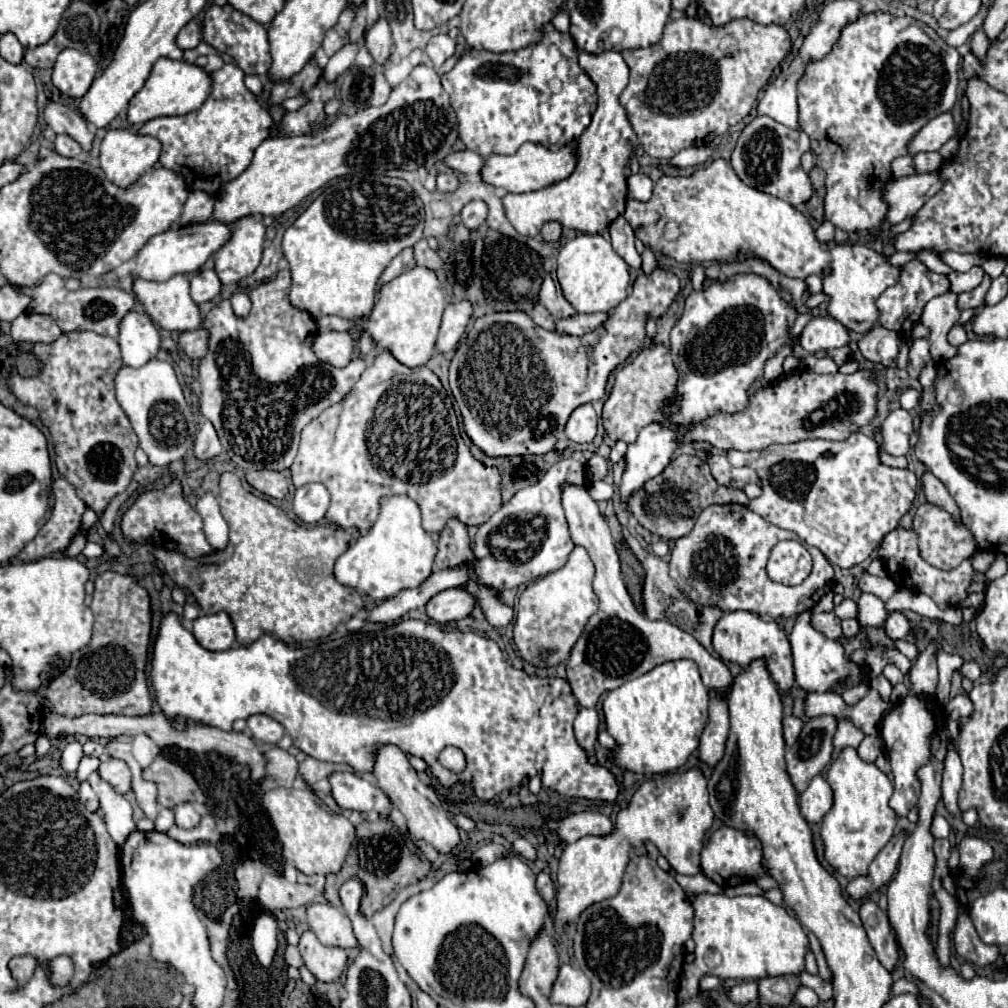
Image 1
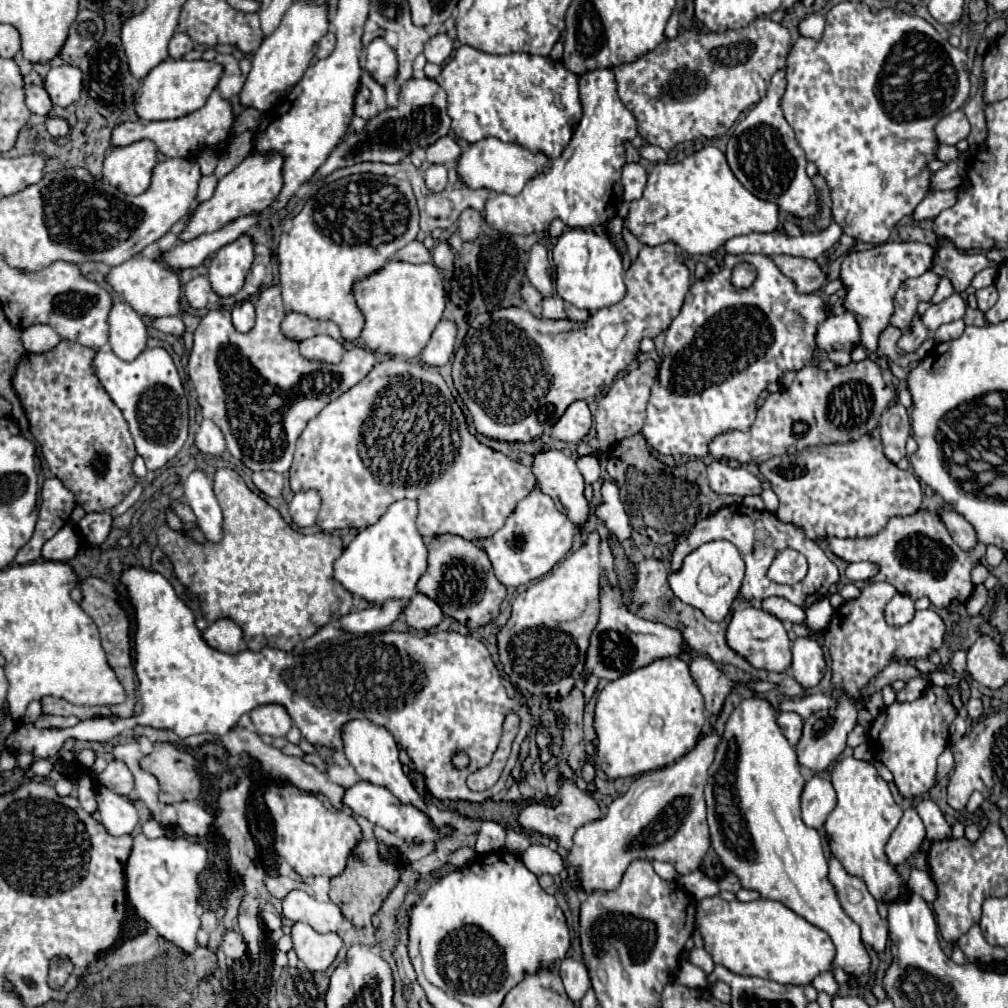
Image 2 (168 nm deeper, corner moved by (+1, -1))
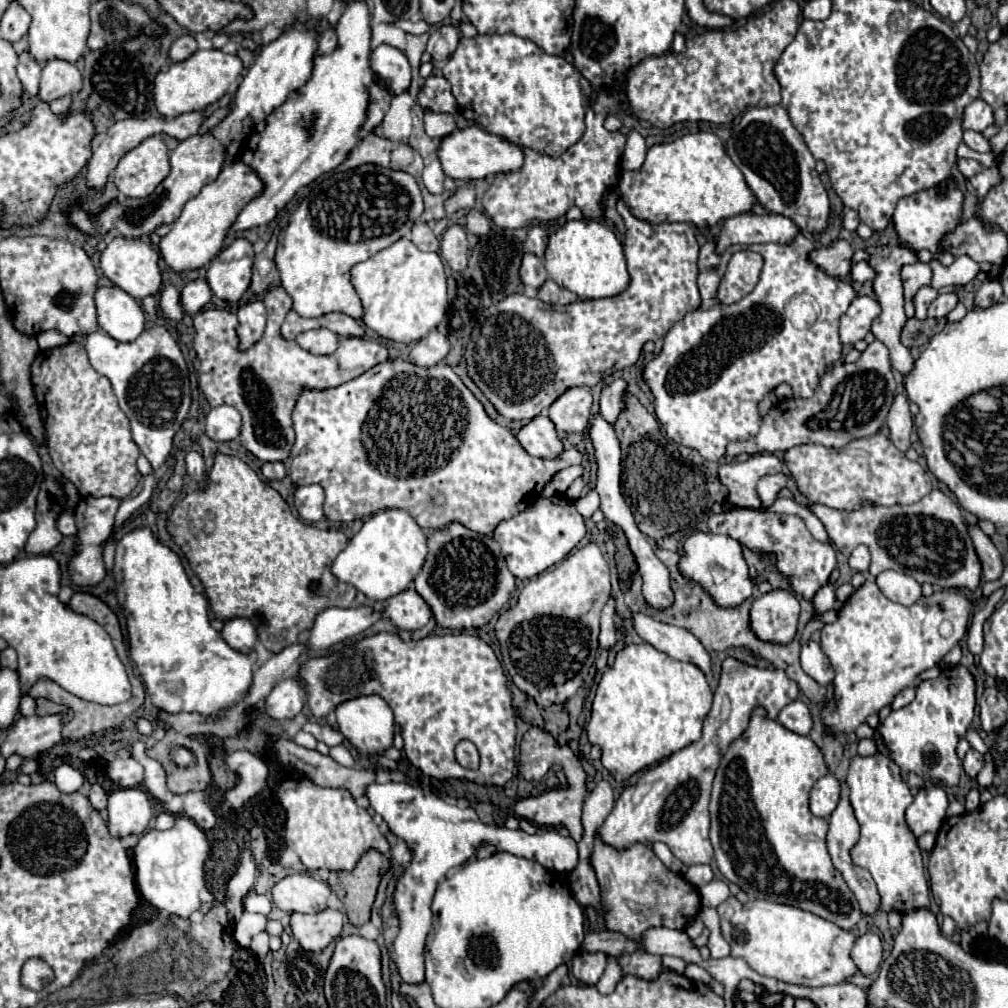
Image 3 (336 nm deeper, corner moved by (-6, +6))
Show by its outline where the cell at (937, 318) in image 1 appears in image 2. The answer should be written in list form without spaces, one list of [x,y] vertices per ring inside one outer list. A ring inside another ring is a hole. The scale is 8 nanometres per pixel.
[[[940,277],[940,283],[938,283],[938,289],[936,289],[934,297],[932,297],[932,303],[940,303],[942,299],[950,297],[952,293],[954,293],[954,287],[952,287],[950,279],[948,277]]]

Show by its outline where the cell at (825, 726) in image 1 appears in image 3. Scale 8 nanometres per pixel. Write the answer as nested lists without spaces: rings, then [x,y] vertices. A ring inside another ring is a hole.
[[[865,582],[857,588],[849,600],[843,602],[837,620],[825,624],[821,630],[821,648],[827,654],[835,670],[835,698],[821,710],[821,720],[827,734],[847,734],[855,732],[859,724],[865,722],[869,714],[877,714],[885,704],[891,704],[893,698],[907,686],[917,684],[917,674],[933,668],[939,660],[959,644],[969,626],[969,600],[959,594],[959,590],[939,590],[933,596],[921,596],[913,606],[901,606],[891,602],[877,588],[875,582]]]

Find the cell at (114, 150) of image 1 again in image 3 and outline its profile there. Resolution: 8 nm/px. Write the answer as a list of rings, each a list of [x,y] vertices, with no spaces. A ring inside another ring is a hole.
[[[159,136],[145,138],[129,150],[113,170],[119,192],[133,198],[149,196],[169,174],[169,150]]]

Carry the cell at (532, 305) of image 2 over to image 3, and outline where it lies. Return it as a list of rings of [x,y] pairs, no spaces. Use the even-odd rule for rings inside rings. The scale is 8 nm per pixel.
[[[525,254],[521,264],[521,282],[525,286],[533,286],[535,290],[539,290],[545,280],[547,280],[547,270],[543,266],[543,260],[533,254]]]

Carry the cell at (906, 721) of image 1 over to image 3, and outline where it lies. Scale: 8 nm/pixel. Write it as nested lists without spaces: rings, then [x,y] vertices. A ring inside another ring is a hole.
[[[945,668],[939,678],[925,680],[917,686],[915,700],[891,714],[877,726],[885,748],[903,774],[915,772],[939,786],[957,786],[961,776],[961,760],[955,754],[957,742],[965,736],[975,714],[975,682],[967,668]]]

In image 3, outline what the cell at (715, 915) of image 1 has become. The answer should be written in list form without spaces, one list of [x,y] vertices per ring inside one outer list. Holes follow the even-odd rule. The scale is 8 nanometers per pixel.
[[[735,896],[719,904],[717,912],[721,918],[721,934],[731,946],[731,956],[743,958],[763,976],[803,986],[827,986],[839,984],[857,972],[849,956],[855,942],[853,932],[845,932],[811,912],[767,900],[741,904]]]

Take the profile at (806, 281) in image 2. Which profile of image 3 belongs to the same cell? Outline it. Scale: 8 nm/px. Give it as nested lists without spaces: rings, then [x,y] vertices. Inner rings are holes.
[[[837,240],[835,244],[831,244],[831,246],[827,246],[827,248],[811,250],[809,258],[811,258],[811,262],[815,262],[815,266],[819,266],[819,270],[823,270],[827,276],[845,278],[845,276],[849,276],[849,272],[851,272],[851,254],[853,254],[853,248],[849,246],[849,242]]]

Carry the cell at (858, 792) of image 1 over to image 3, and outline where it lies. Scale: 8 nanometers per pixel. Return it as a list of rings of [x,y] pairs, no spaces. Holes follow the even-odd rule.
[[[881,752],[873,756],[853,756],[849,762],[847,786],[855,818],[861,826],[861,836],[851,848],[851,858],[857,866],[867,868],[877,888],[881,888],[881,910],[905,914],[915,908],[929,908],[921,850],[905,824],[905,810],[913,802],[913,796],[903,782],[899,766]]]

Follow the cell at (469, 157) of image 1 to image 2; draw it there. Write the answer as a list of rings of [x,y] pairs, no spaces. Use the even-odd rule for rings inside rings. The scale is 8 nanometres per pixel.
[[[446,135],[446,137],[440,137],[438,141],[434,141],[426,149],[426,159],[430,163],[442,163],[442,165],[446,165],[446,163],[456,163],[458,157],[460,157],[460,153],[462,153],[460,145],[450,135]]]

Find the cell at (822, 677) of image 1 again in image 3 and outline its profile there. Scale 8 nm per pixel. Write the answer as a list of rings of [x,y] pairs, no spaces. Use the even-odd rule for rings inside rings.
[[[813,640],[801,646],[801,666],[805,674],[817,680],[821,686],[827,686],[833,680],[833,668],[829,664],[829,658],[823,654],[821,646]]]

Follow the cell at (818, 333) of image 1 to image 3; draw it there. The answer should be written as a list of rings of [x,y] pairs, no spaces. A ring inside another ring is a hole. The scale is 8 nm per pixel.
[[[857,296],[849,310],[841,316],[839,322],[839,338],[843,344],[855,344],[863,340],[865,334],[871,330],[871,322],[879,316],[881,308],[875,298],[871,296]]]

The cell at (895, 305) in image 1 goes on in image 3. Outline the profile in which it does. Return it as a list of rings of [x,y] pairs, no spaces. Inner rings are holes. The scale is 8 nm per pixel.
[[[917,262],[911,266],[903,266],[901,278],[903,278],[903,288],[905,288],[905,314],[907,314],[907,318],[913,318],[913,314],[915,314],[913,296],[917,294],[917,290],[921,286],[931,286],[933,270],[929,264]]]

